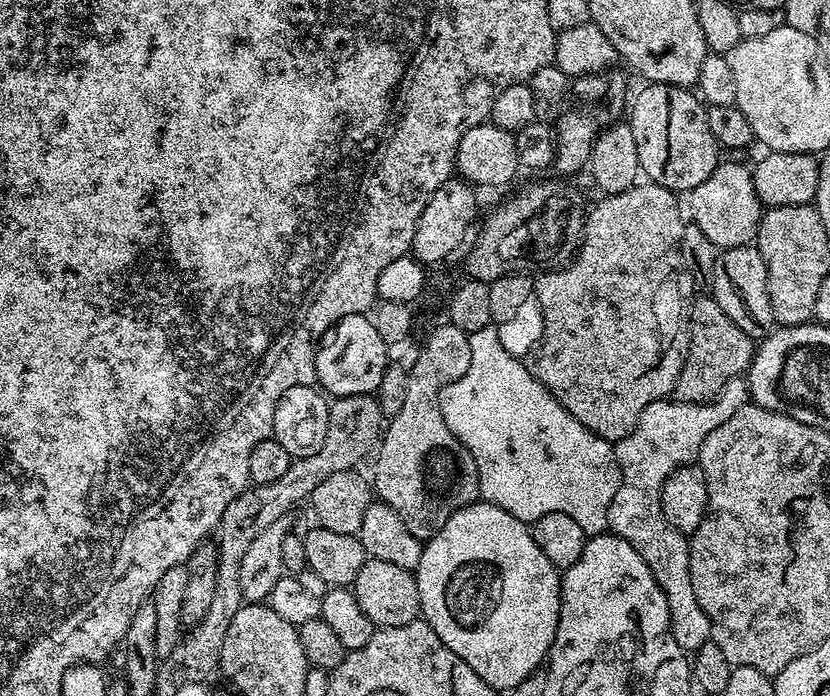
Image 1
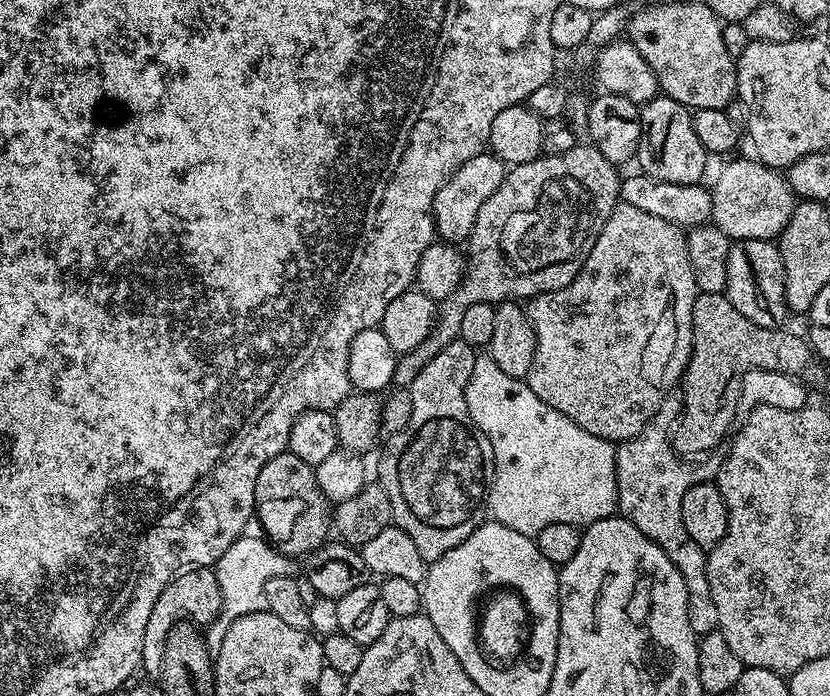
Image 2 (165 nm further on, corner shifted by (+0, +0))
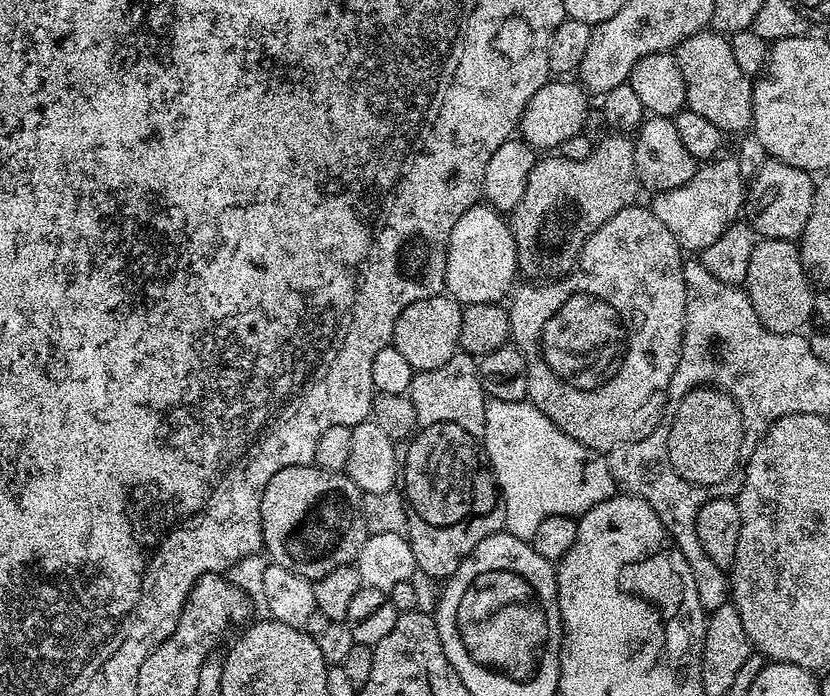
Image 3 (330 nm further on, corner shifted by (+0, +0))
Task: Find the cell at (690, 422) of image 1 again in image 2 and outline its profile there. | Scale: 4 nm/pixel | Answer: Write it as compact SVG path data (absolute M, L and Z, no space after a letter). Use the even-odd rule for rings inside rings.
M665 406L659 408L655 414L650 418L650 422L645 426L642 431L634 438L629 440L621 440L616 444L616 503L618 505L619 515L626 517L630 522L634 522L634 526L638 526L638 530L642 530L642 534L646 534L646 538L650 538L650 542L654 542L664 551L666 558L670 558L670 562L674 562L674 566L678 566L678 574L682 574L682 578L686 582L686 590L688 591L688 609L690 610L690 626L694 626L697 637L705 636L711 632L717 631L720 627L718 622L718 609L714 607L714 597L710 594L710 578L706 578L706 562L708 561L705 549L698 546L698 542L694 542L694 538L690 538L690 534L686 534L686 526L682 526L682 498L686 498L686 490L690 490L692 484L703 484L711 481L715 477L718 468L715 463L704 464L708 462L696 462L691 468L691 463L685 462L681 457L677 456L676 451L672 448L672 438L670 435L670 429L677 423L678 412L671 408L671 406Z

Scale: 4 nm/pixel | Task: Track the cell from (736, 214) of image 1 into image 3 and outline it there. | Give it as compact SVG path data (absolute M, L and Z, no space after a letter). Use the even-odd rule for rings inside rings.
M769 158L750 181L746 192L746 208L752 211L751 227L769 240L795 241L806 226L806 218L810 218L813 187L814 180L809 173L781 160Z

